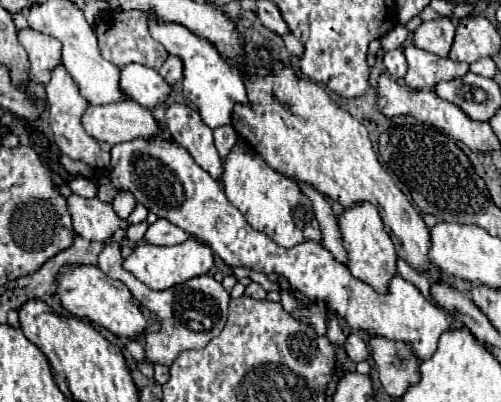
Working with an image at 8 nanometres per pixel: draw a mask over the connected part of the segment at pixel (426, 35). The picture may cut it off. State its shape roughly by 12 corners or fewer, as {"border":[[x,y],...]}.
{"border":[[449,17],[423,21],[415,47],[449,57],[455,23]]}

